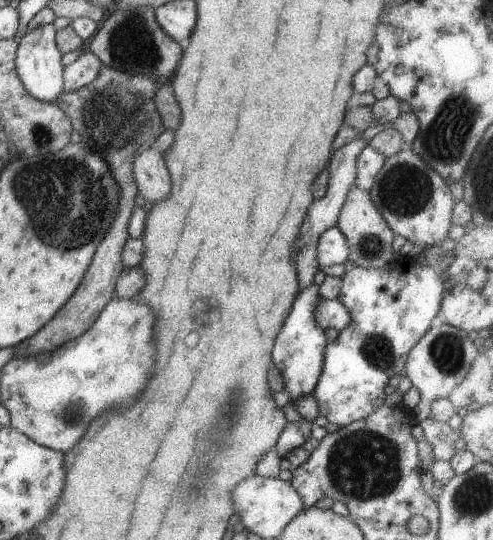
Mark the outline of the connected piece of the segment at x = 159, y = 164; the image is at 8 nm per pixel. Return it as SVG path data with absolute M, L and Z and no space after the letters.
M148 146L133 157L131 168L136 188L146 200L152 202L166 196L170 180L160 152Z

